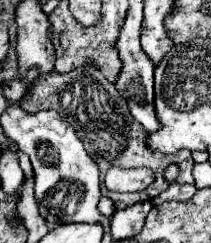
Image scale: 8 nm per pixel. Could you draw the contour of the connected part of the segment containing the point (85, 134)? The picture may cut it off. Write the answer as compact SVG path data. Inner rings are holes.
M82 67L82 69L74 69L70 73L52 71L52 73L40 75L30 85L26 97L22 97L20 107L28 113L38 113L42 109L54 109L64 119L68 119L68 123L74 127L76 135L84 143L90 157L98 163L102 183L104 183L104 175L110 167L148 167L148 169L154 171L156 179L146 189L146 195L148 195L148 199L154 199L168 187L168 183L162 177L162 171L170 163L180 165L180 175L178 175L176 183L180 183L180 185L194 183L192 153L180 151L180 153L174 153L174 155L164 155L164 153L158 153L158 151L150 151L144 143L146 129L130 115L126 101L116 93L116 87L112 83L108 83L98 69Z

